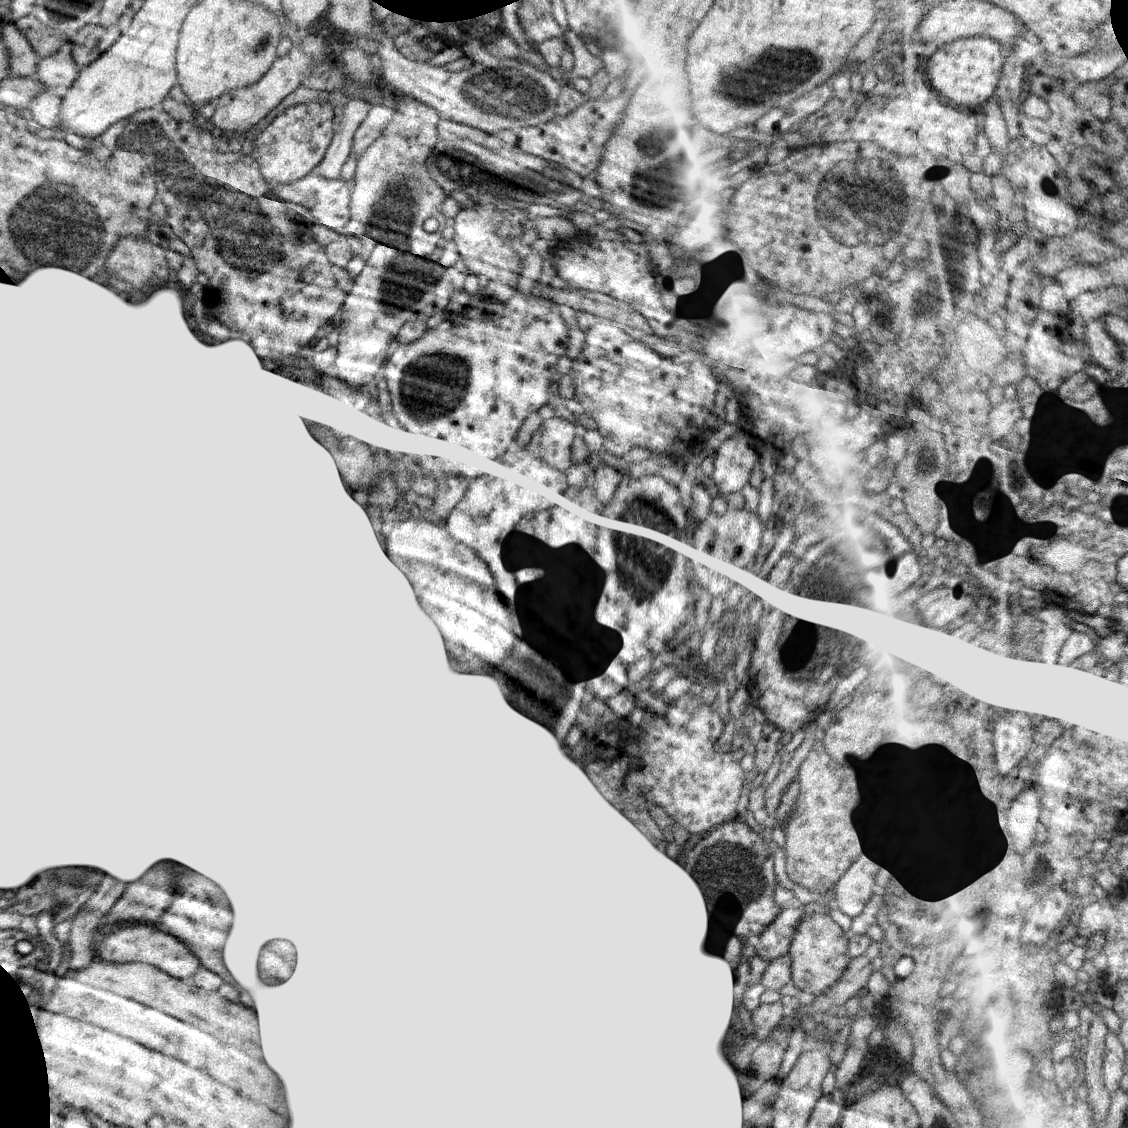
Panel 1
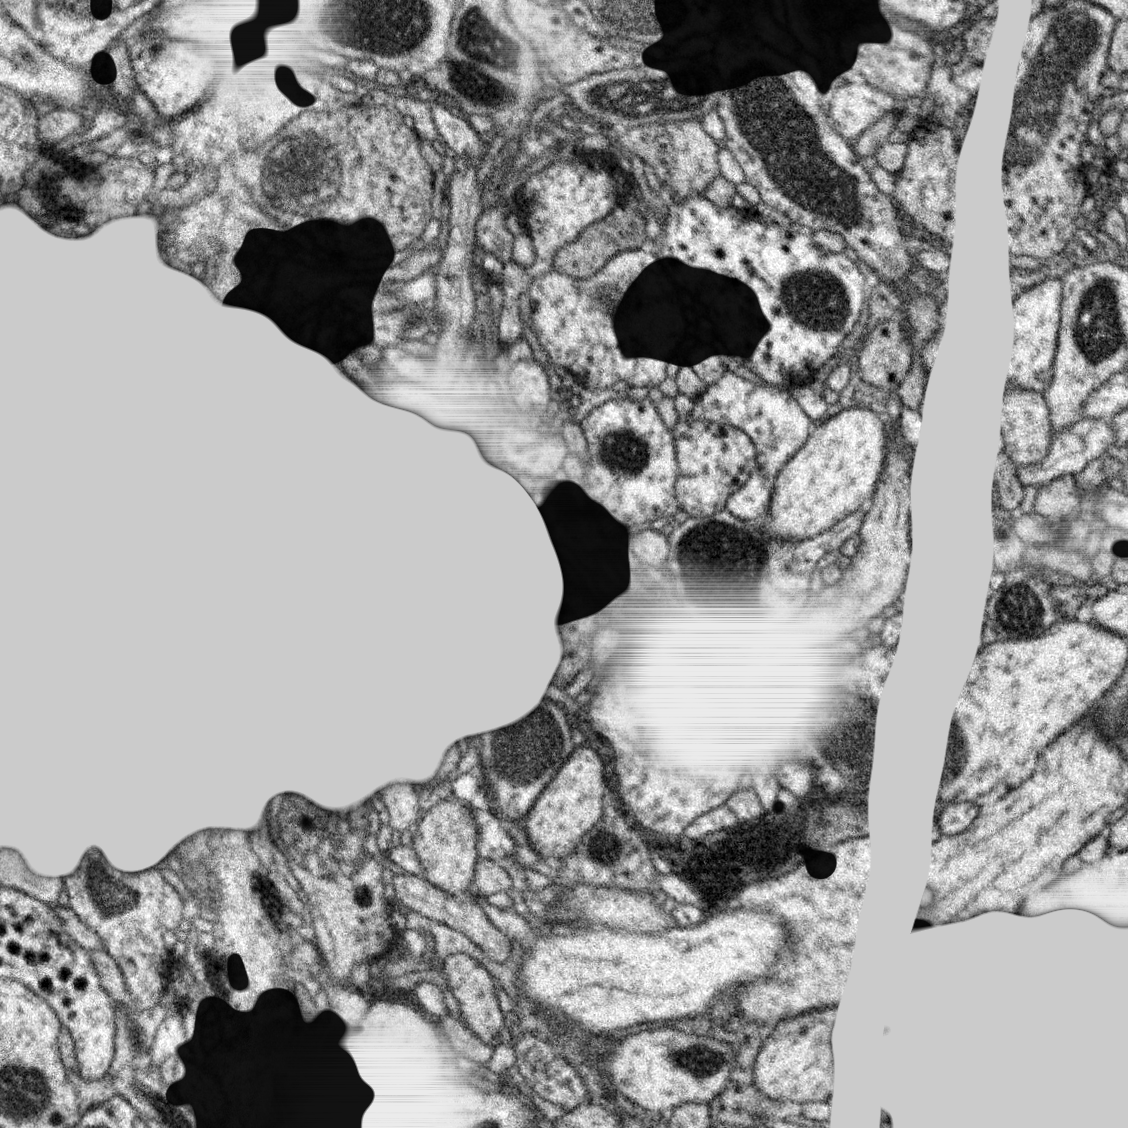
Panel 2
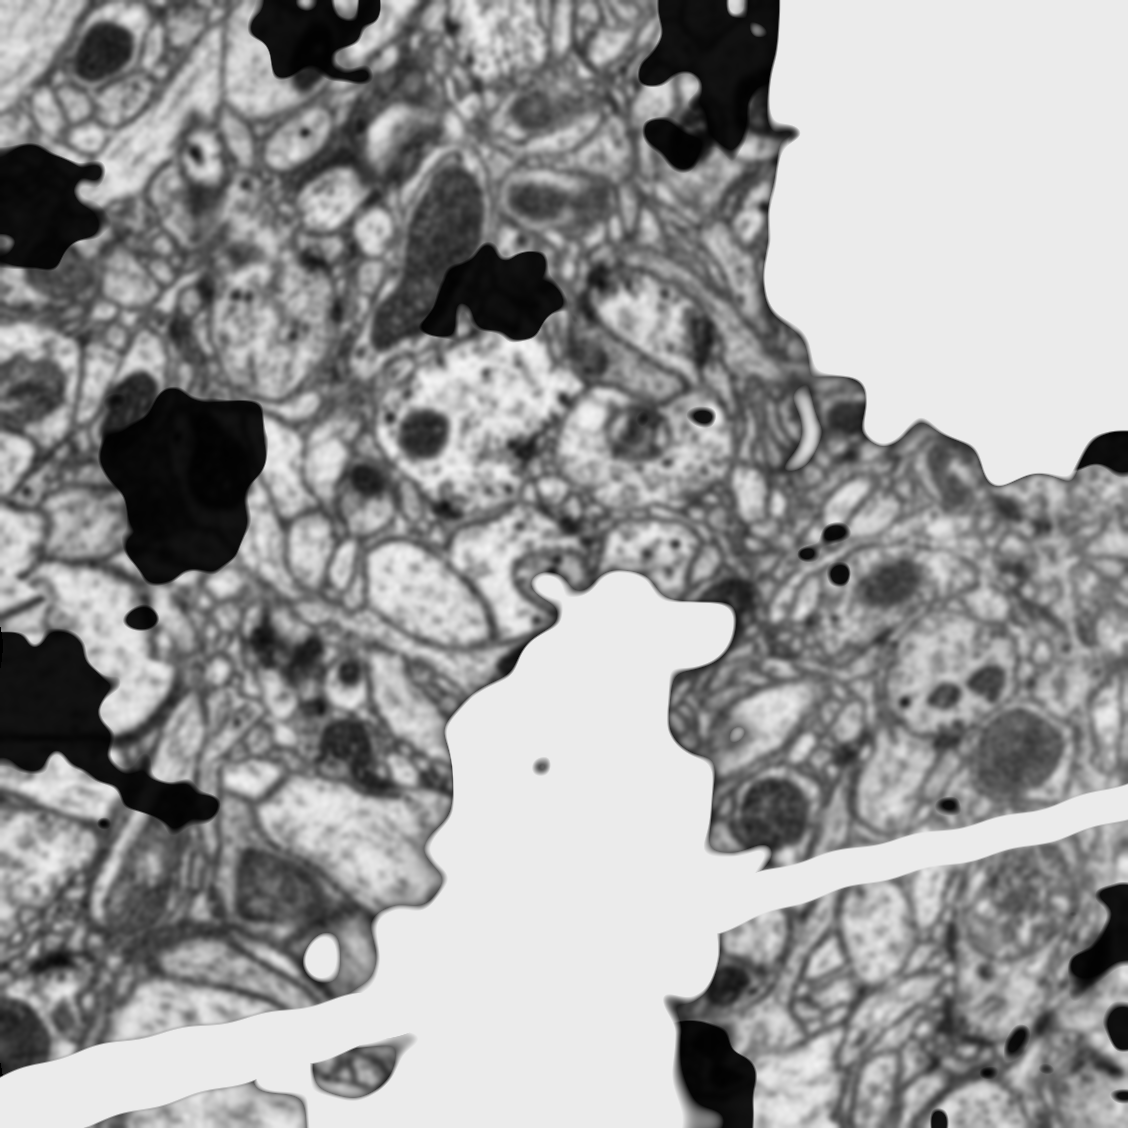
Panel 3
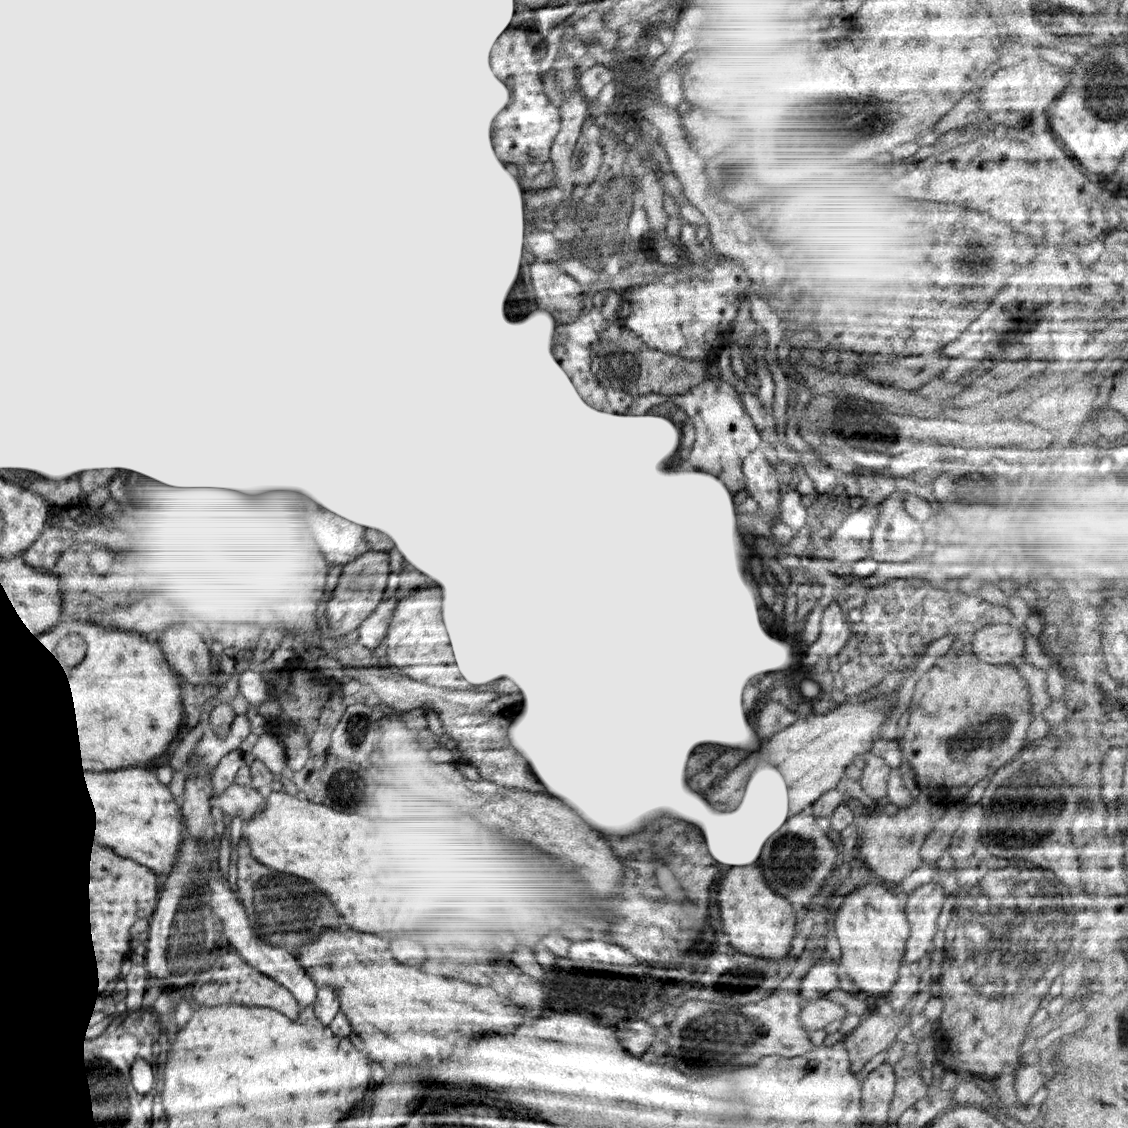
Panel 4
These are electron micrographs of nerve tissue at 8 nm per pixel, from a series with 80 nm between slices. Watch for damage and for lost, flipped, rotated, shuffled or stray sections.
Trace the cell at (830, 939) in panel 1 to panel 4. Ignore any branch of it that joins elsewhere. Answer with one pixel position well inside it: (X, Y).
(873, 931)

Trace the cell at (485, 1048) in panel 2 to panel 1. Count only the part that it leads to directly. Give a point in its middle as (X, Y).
(829, 1111)

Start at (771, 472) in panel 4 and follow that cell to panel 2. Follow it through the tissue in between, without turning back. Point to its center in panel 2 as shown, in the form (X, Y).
(530, 391)

